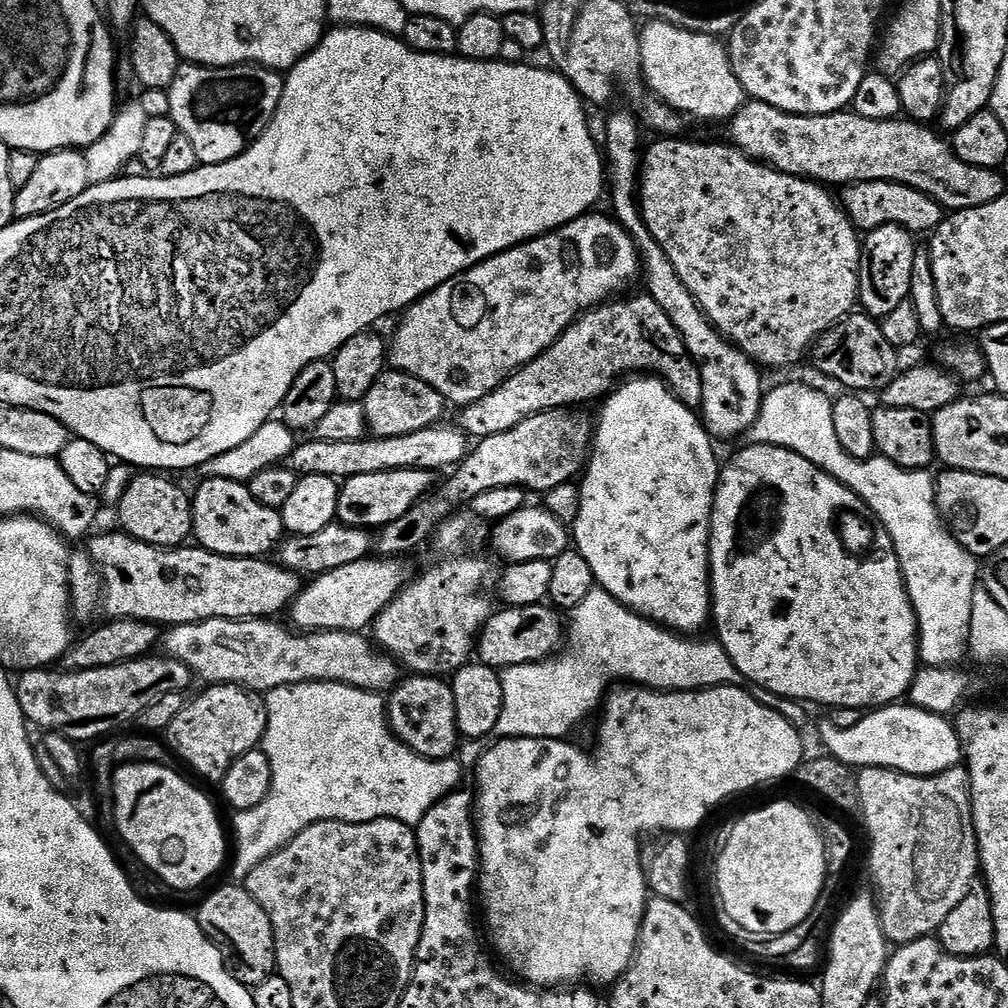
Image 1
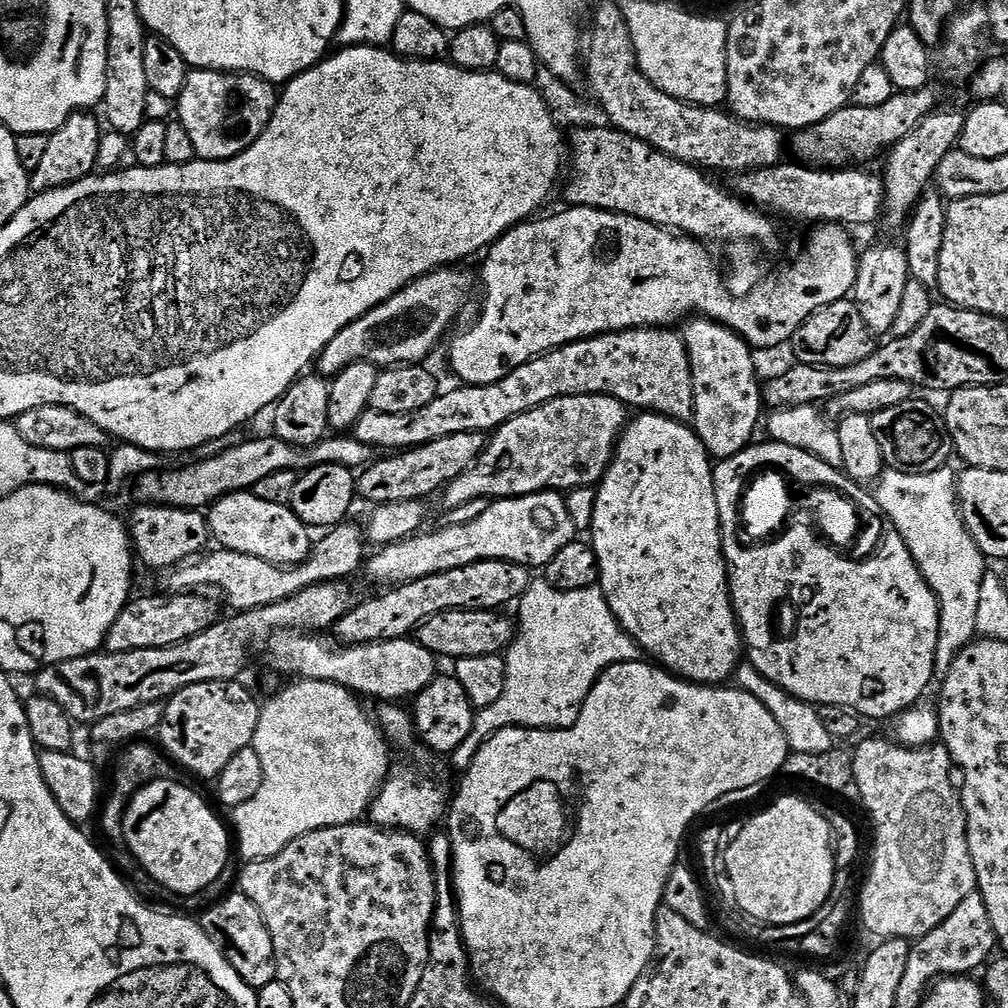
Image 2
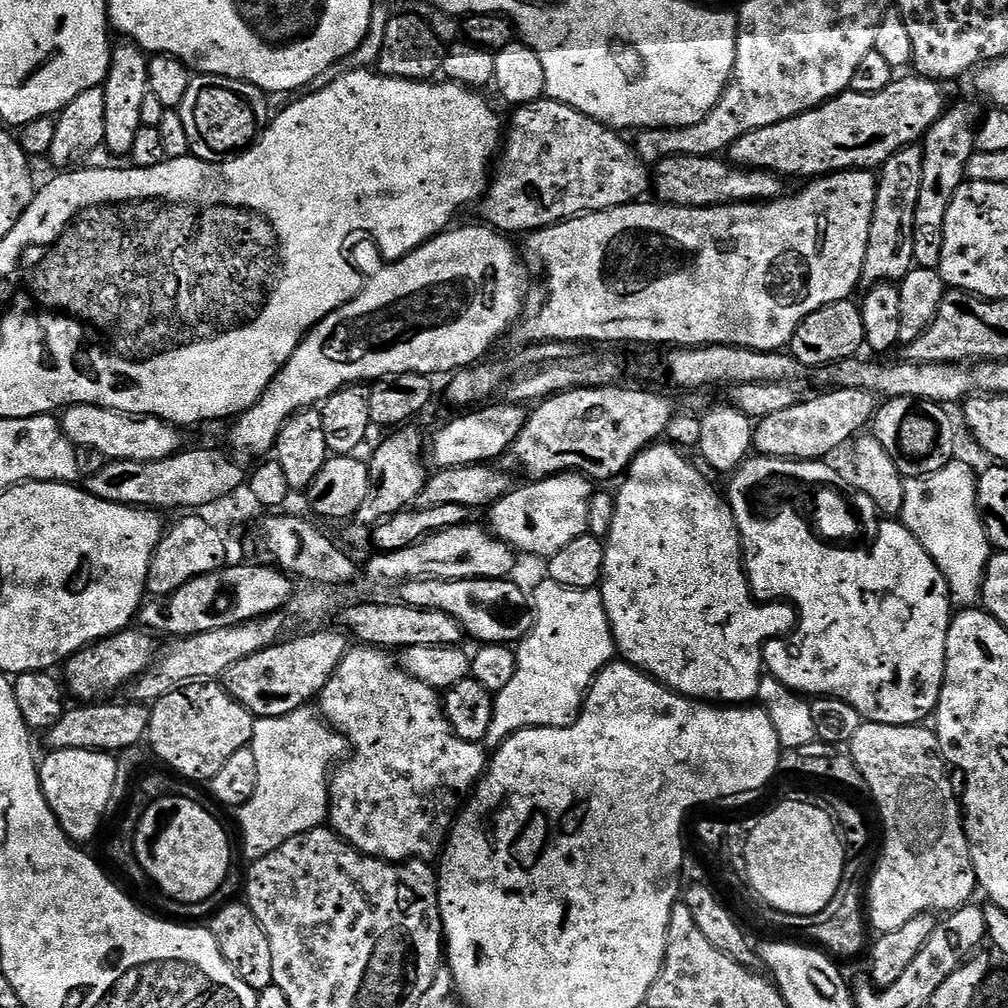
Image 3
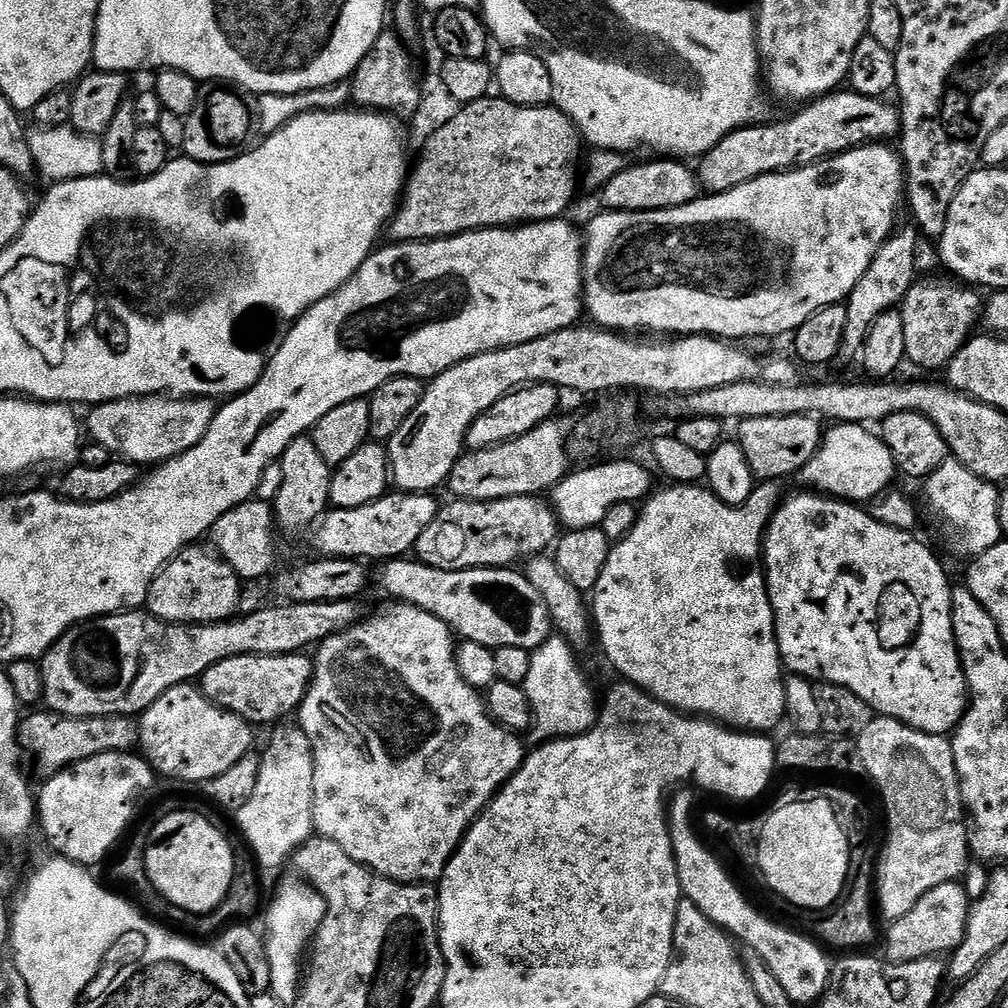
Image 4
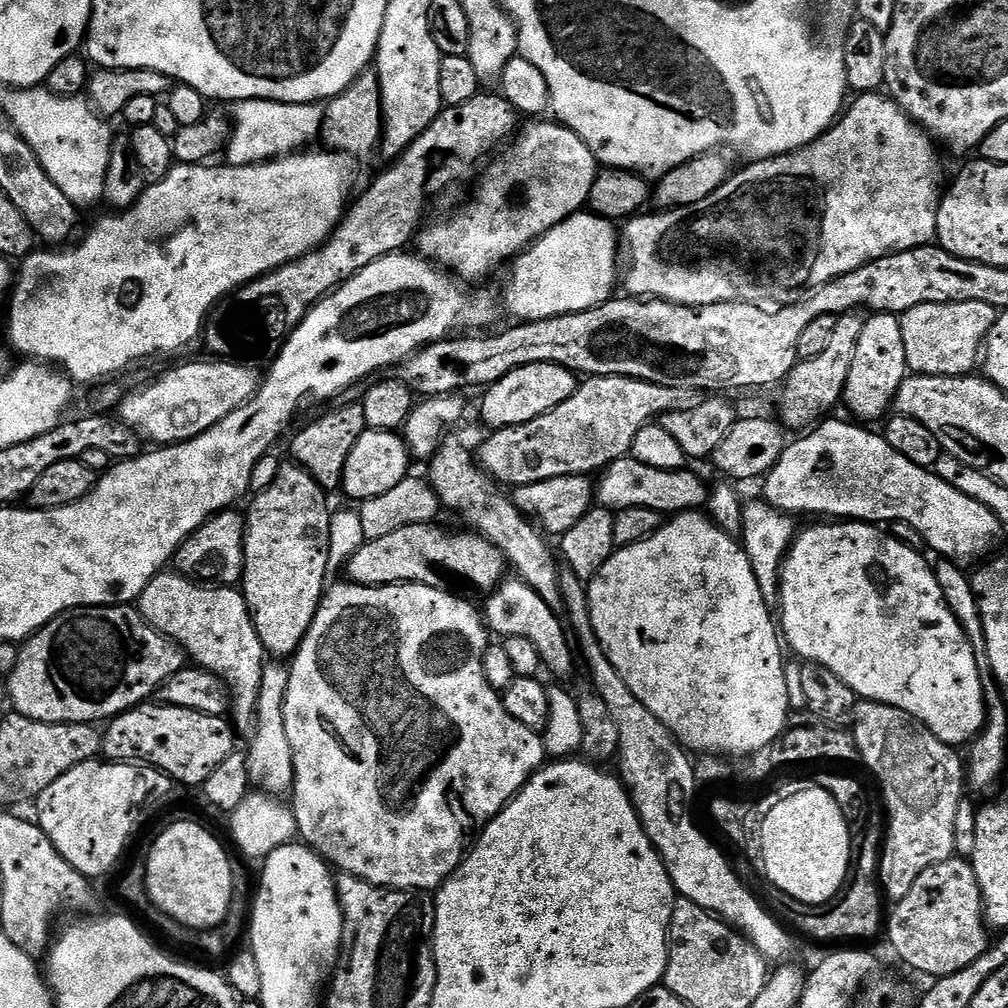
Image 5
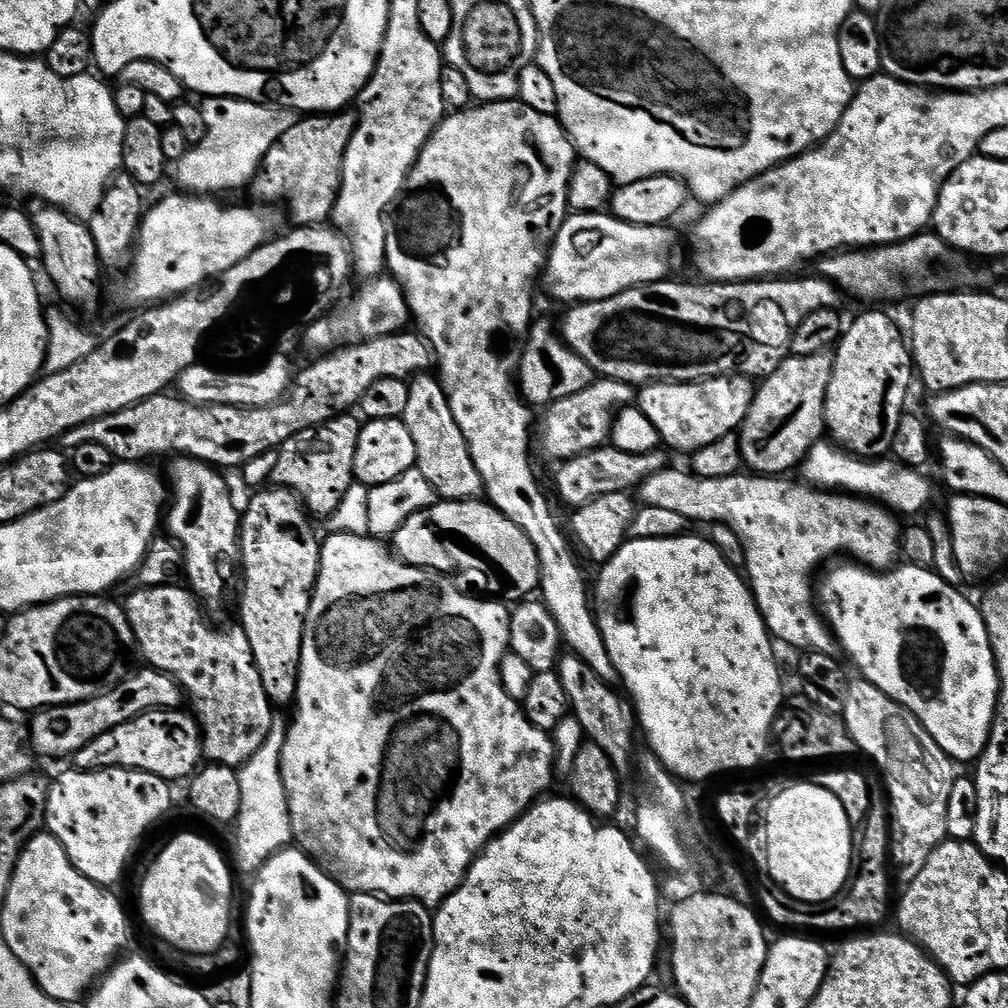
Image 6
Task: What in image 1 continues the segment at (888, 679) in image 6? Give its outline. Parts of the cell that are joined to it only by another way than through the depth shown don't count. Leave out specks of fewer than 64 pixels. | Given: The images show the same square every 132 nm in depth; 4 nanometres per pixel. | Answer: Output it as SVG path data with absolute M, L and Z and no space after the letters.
M754 444L744 446L744 449L733 458L729 464L723 465L720 473L720 480L716 484L716 497L712 503L712 535L708 545L708 566L710 569L710 579L712 582L712 615L711 623L716 624L715 635L718 637L720 644L726 650L726 654L730 658L730 662L734 662L734 666L740 673L744 675L745 681L756 688L765 688L779 696L785 696L791 700L798 700L812 704L828 704L829 709L833 708L859 708L861 710L871 710L874 708L883 708L885 704L895 704L907 693L912 687L912 680L916 677L918 671L918 661L920 659L920 627L916 625L916 611L912 605L912 600L908 597L908 591L904 585L904 575L900 569L900 563L896 557L896 553L891 550L881 550L876 553L872 561L864 563L862 566L856 564L856 560L848 560L848 556L844 556L842 550L842 542L837 542L836 536L830 530L830 521L836 513L836 508L860 508L860 504L856 504L858 494L854 494L842 482L838 482L830 474L826 474L818 466L814 466L806 458L802 458L797 452L785 452L782 448L775 448L772 444Z

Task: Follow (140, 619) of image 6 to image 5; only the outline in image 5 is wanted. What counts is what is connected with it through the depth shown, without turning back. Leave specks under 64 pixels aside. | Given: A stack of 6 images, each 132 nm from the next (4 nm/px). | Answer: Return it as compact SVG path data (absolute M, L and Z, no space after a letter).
M161 570L142 590L138 610L150 627L179 644L195 667L210 670L228 683L234 716L236 712L235 727L251 729L256 719L266 653L243 591L236 586L209 586L187 580L175 570Z

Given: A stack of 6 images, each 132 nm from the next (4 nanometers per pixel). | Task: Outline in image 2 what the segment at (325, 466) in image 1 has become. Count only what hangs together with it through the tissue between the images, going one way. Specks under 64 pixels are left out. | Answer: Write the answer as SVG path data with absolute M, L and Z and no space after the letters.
M268 434L268 436L258 437L257 440L244 440L241 444L240 441L233 443L232 447L214 454L206 460L191 462L192 464L186 465L185 468L168 466L158 472L147 472L135 477L134 485L136 484L136 496L140 504L170 504L173 508L204 510L215 504L217 500L221 500L222 497L230 495L231 492L249 491L255 484L262 482L262 478L266 478L270 474L278 474L278 470L290 470L297 474L303 474L310 468L330 466L331 464L346 466L353 470L363 470L373 463L373 460L374 449L358 442L355 435L352 434L332 434L309 448L297 448L296 445L278 438L275 434Z

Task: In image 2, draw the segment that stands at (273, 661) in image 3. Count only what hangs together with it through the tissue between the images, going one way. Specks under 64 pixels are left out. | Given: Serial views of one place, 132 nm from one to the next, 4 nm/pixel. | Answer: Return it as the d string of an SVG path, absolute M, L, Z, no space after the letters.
M479 560L470 566L408 580L404 584L380 590L377 596L369 600L361 599L334 625L335 639L344 646L377 644L379 640L403 640L434 618L434 614L442 614L446 610L504 610L507 604L515 605L520 596L526 594L533 579L533 573L523 564L505 560Z

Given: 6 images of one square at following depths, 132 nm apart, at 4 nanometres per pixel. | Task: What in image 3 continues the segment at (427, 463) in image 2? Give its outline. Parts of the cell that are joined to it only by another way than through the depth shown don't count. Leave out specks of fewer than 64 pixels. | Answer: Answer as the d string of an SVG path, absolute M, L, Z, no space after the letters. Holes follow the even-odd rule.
M489 403L487 406L477 407L475 410L456 414L460 416L454 417L449 424L442 425L432 440L433 461L431 460L431 463L433 465L436 463L435 467L441 469L499 461L499 456L503 452L505 455L518 438L518 434L522 434L522 426L526 426L529 413L529 409L523 404L503 403ZM488 406L489 408L484 408Z

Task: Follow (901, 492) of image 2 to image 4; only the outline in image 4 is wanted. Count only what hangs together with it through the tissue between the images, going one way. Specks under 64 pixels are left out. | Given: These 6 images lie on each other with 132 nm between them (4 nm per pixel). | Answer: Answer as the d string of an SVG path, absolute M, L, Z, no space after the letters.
M949 458L929 474L923 484L928 508L938 519L948 523L948 544L958 555L975 558L1000 543L1002 533L998 510L1001 489L993 481L983 480L978 474L966 470L962 462Z

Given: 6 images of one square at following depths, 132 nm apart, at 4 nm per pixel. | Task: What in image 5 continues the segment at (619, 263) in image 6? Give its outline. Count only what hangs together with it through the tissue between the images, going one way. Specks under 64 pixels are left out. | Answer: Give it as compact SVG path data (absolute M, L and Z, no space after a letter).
M581 210L575 212L573 216L567 216L561 224L554 226L550 231L542 234L534 241L529 248L524 249L519 256L511 261L512 269L508 272L508 281L504 284L504 308L510 315L516 316L517 321L525 320L545 320L555 316L565 316L575 312L585 312L591 308L597 308L600 304L605 304L607 300L613 299L615 288L618 288L618 228L613 221L605 220L604 217L596 215L591 210Z

